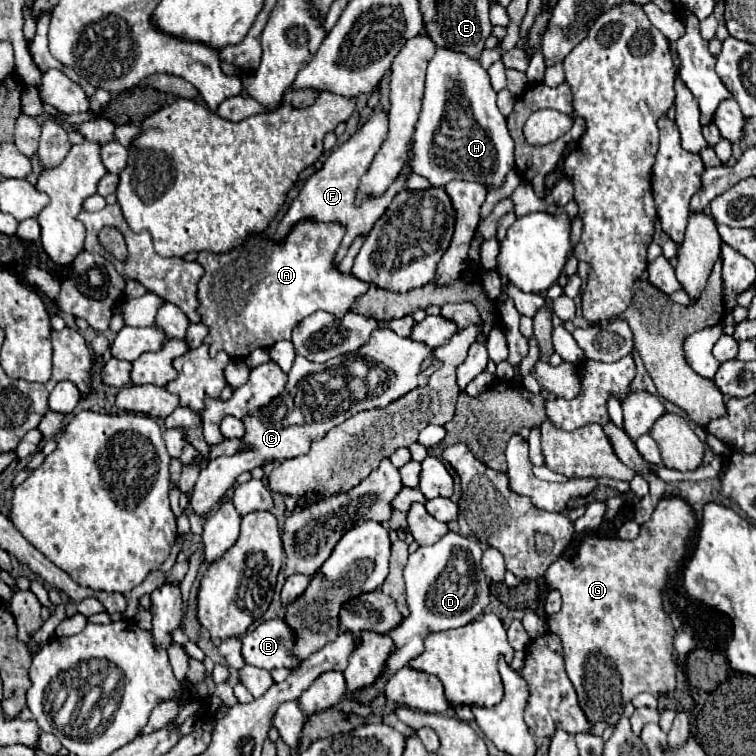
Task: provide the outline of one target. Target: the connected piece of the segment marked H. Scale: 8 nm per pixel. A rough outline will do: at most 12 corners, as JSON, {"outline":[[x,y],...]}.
{"outline":[[436,49],[412,171],[500,189],[514,139],[478,61]]}

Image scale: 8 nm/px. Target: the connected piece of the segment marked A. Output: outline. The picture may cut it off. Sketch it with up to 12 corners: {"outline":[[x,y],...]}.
{"outline":[[340,223],[200,251],[210,355],[246,359],[370,287],[338,269]]}

